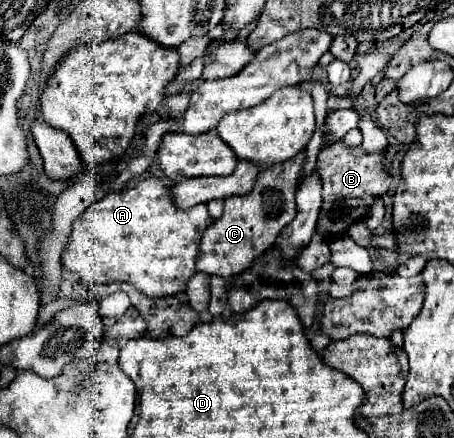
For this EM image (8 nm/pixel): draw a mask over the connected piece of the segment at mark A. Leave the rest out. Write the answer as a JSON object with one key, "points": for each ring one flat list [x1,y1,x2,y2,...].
{"points":[[142,179,134,187,122,191,108,191,106,197,92,203,74,221,70,243,62,253,62,267,76,273,84,285,126,281,136,285,148,297,176,295,186,289,188,279,196,273,200,237,212,221,214,219,208,215,206,205,196,205,192,209,176,209,162,179]]}

